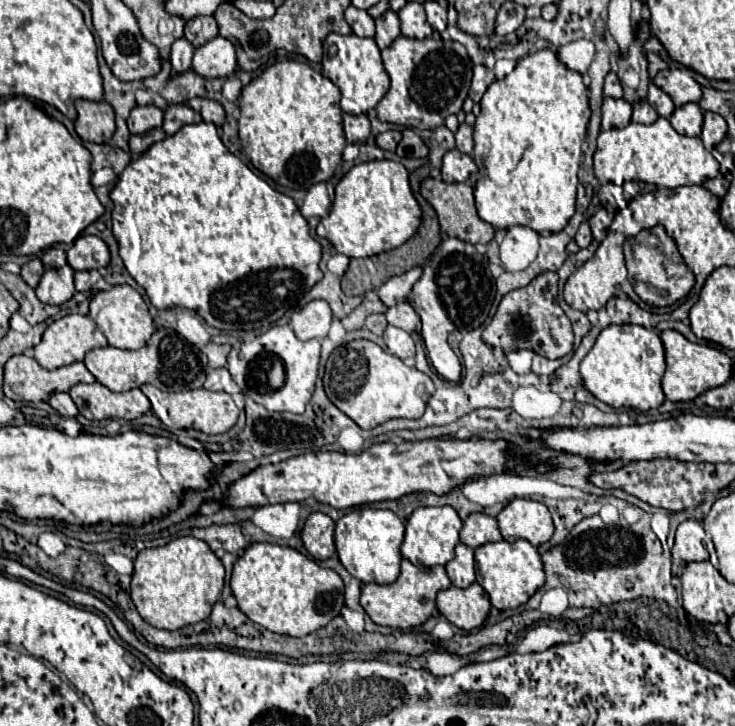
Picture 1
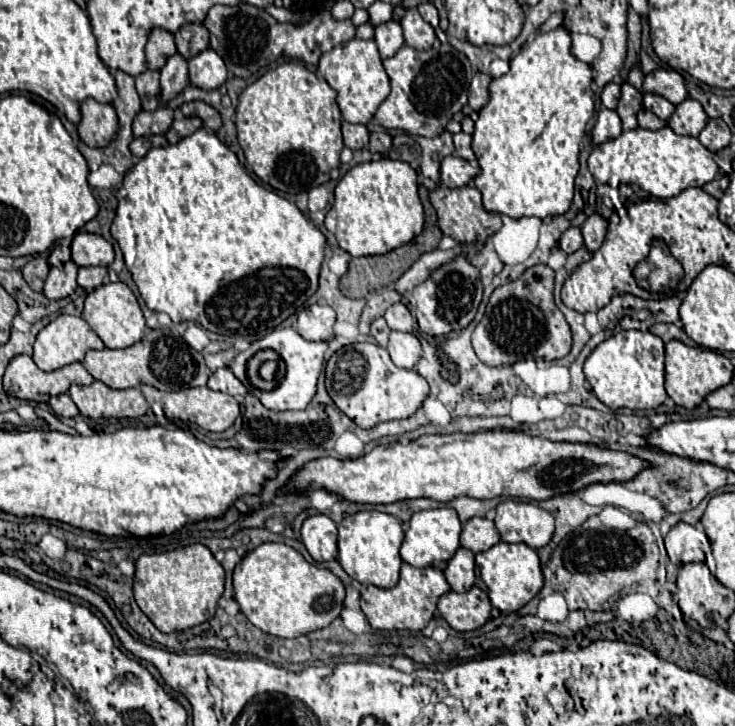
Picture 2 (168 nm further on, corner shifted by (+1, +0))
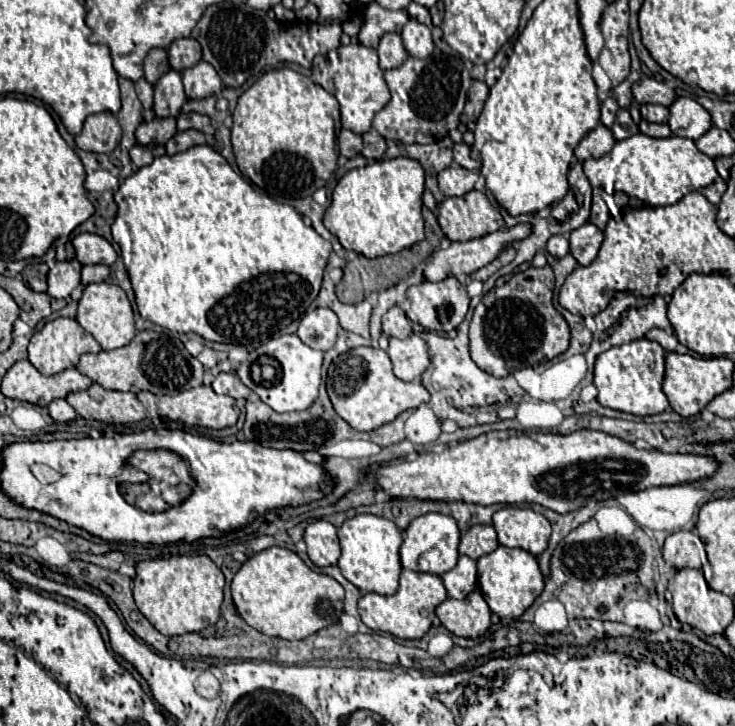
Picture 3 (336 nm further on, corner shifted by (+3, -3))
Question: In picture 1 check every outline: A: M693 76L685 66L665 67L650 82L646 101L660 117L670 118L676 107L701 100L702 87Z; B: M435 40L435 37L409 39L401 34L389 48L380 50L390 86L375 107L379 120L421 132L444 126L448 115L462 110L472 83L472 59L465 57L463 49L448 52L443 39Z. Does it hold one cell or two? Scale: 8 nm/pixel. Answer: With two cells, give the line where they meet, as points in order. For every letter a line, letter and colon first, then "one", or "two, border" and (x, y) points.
A: two, border (651, 81), (670, 97), (675, 107)
B: one

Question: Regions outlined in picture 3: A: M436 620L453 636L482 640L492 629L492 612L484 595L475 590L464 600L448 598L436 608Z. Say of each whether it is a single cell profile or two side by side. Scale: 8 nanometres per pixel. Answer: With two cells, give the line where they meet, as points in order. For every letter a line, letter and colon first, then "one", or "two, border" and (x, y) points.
A: one

